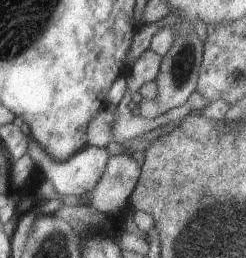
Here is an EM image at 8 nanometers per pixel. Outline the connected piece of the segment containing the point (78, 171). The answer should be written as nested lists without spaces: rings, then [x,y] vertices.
[[[31,138],[30,143],[28,143],[27,153],[36,164],[37,169],[44,173],[48,182],[52,183],[56,194],[64,195],[64,197],[72,195],[80,197],[80,195],[92,191],[98,185],[98,181],[100,181],[100,177],[104,173],[106,162],[110,157],[110,153],[108,153],[106,147],[88,145],[82,151],[72,155],[70,159],[60,163],[54,161],[54,159],[50,159],[44,148],[40,147],[40,144],[34,138]]]

